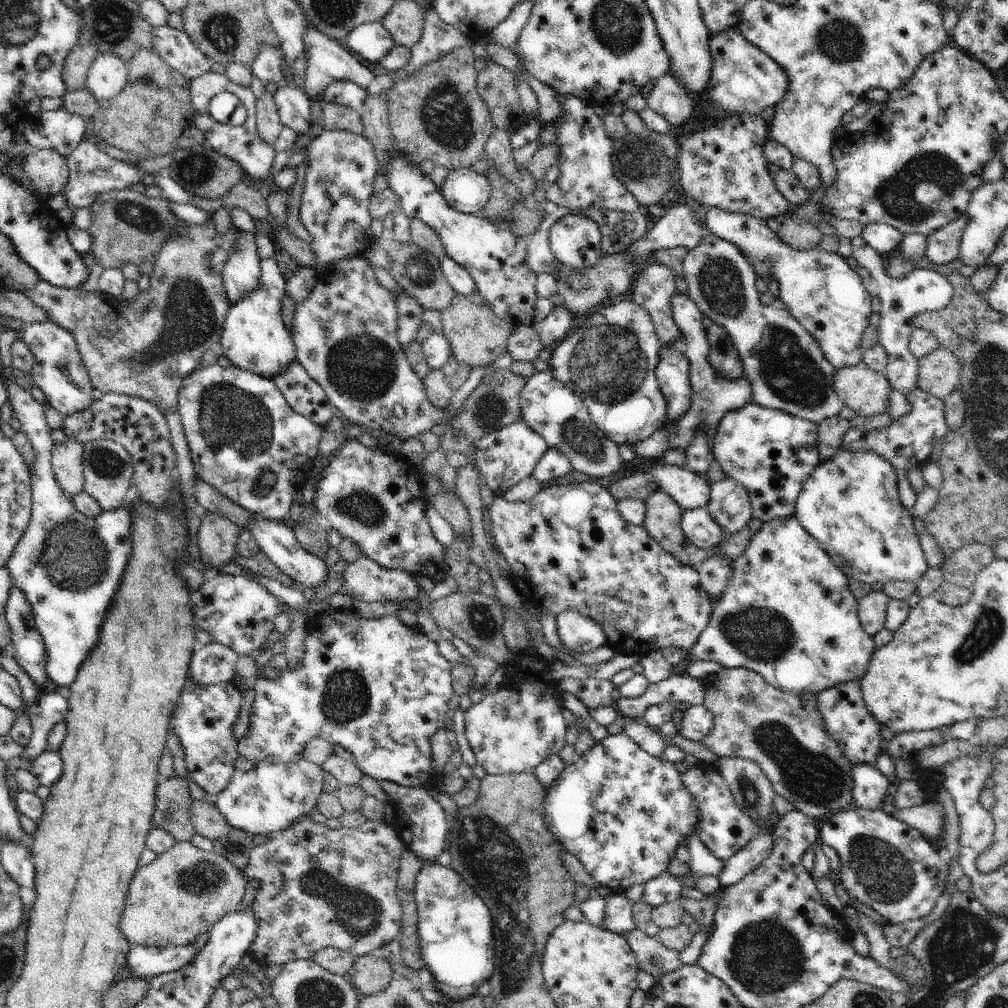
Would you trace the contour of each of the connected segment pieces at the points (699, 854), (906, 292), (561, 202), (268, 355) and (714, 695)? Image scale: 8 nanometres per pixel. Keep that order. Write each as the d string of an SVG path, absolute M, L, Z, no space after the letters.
M692 832L692 834L688 836L687 845L690 852L688 867L690 874L692 874L694 878L698 878L698 876L720 876L726 860L718 860L700 841L696 832Z
M858 236L851 240L852 264L861 265L871 273L880 286L880 324L878 325L879 344L886 350L888 364L884 368L884 375L888 378L891 389L902 392L906 398L917 387L917 374L919 360L916 359L909 348L910 334L915 328L911 324L916 314L927 311L937 312L943 310L952 301L954 290L952 284L940 272L916 268L904 278L894 279L888 276L884 268L884 258L871 248L864 238Z
M560 95L562 102L562 114L554 120L556 124L556 146L560 146L560 176L554 183L546 186L546 199L550 207L565 207L571 212L582 210L612 210L624 213L632 213L641 207L636 198L624 187L624 184L616 178L612 167L612 152L614 141L608 136L608 132L594 110L584 100L576 96Z
M256 233L256 238L261 267L260 286L234 306L230 304L218 345L221 347L222 355L236 368L254 372L264 378L274 378L286 372L290 364L296 360L296 348L292 334L284 326L281 316L282 298L287 284L281 258L276 252L274 242L268 236Z
M724 668L723 670L720 670L720 672L708 677L706 681L703 706L708 708L708 710L711 710L712 714L714 714L714 728L712 728L712 734L710 736L706 736L701 743L706 746L706 748L711 749L711 751L714 754L717 754L718 757L738 756L738 758L754 760L754 762L760 766L762 772L766 774L768 780L770 780L775 794L786 798L786 800L794 806L796 811L802 812L802 814L806 814L806 816L810 816L812 819L818 818L824 820L826 817L830 817L831 815L846 809L846 806L853 802L852 765L850 760L844 756L844 752L842 751L842 748L838 746L838 742L834 742L834 740L826 734L826 730L824 730L824 726L822 726L822 722L824 722L824 720L822 720L820 710L818 710L817 694L784 692L774 688L774 686L768 684L760 674L757 674L752 670L748 670L748 668Z

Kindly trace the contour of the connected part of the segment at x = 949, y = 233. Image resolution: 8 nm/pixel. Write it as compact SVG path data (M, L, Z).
M960 216L943 228L938 228L926 242L926 259L932 264L948 264L959 258L961 239L968 225L968 218Z

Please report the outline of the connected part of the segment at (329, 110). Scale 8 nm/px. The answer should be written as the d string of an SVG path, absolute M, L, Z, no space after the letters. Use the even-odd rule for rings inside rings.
M332 102L323 104L322 123L323 129L328 131L344 130L360 135L364 133L361 114L357 109Z

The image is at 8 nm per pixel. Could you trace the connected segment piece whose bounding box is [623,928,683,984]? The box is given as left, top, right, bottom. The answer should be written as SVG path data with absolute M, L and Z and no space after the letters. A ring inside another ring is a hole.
M636 928L624 934L623 938L634 950L640 971L652 974L658 984L662 976L676 972L683 965L680 964L680 953L668 950L664 944L660 946L657 938L650 938L644 931Z

